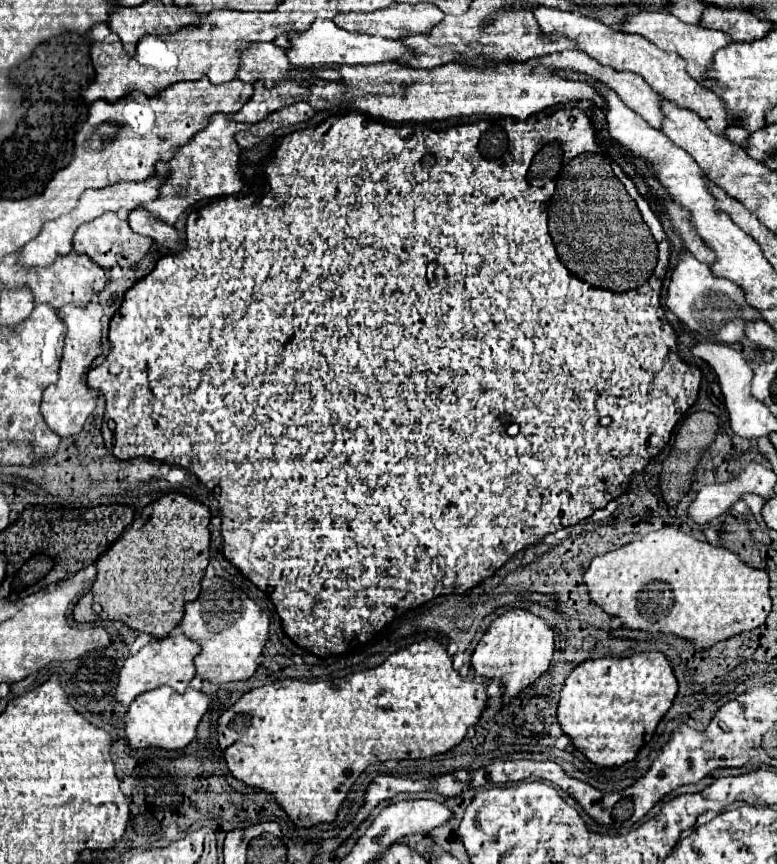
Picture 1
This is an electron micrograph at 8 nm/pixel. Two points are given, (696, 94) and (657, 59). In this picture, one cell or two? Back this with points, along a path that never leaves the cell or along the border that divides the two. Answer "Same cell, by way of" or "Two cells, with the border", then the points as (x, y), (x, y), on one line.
Same cell, by way of (670, 86)

